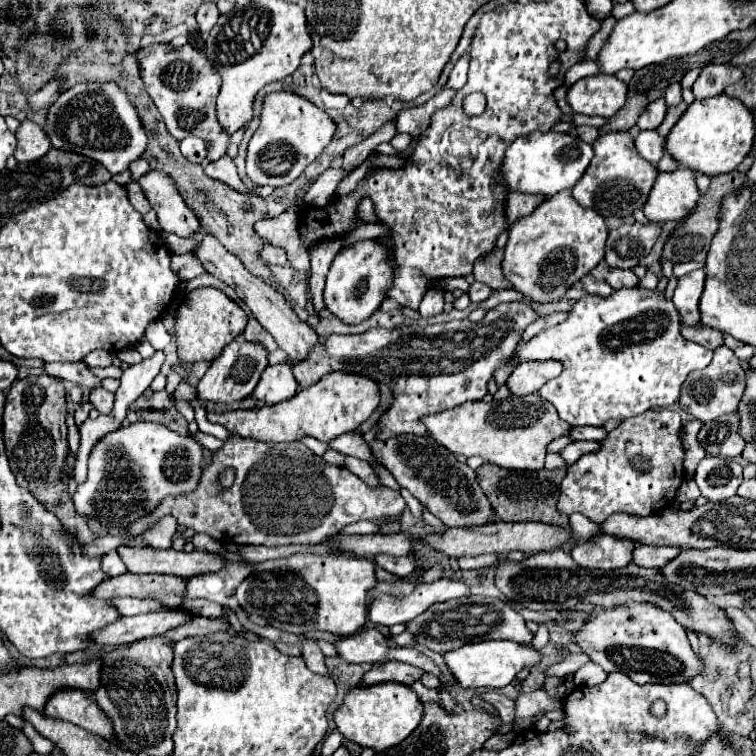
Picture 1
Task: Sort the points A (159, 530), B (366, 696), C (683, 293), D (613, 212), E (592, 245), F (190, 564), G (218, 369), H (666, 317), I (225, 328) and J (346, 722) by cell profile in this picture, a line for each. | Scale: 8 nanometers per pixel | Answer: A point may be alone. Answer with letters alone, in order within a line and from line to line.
A
B J
C
D
E
F
G
H
I

